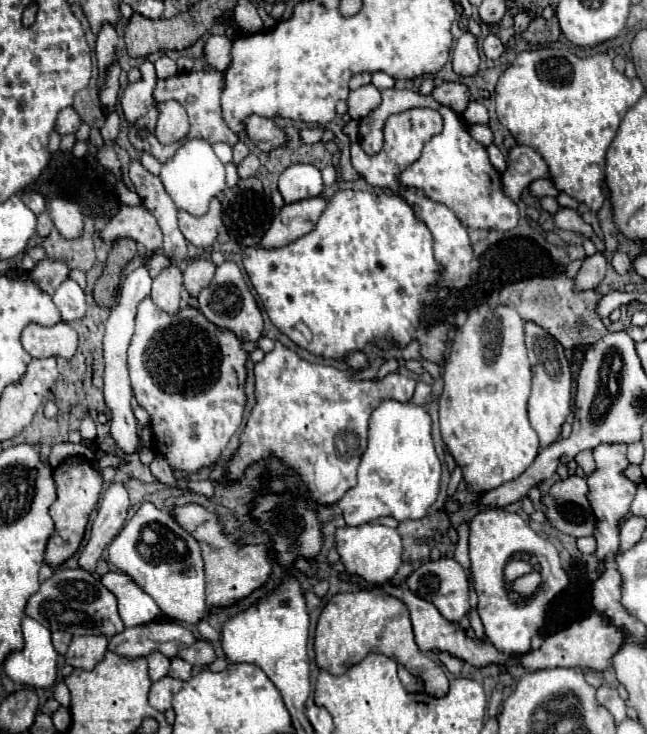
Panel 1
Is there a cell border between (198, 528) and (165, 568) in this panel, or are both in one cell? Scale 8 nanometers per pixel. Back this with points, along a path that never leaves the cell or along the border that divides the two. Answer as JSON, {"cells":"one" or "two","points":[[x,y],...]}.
{"cells":"two","points":[[169,510],[175,522],[181,528],[187,530],[197,540],[199,546],[201,546],[208,611]]}

